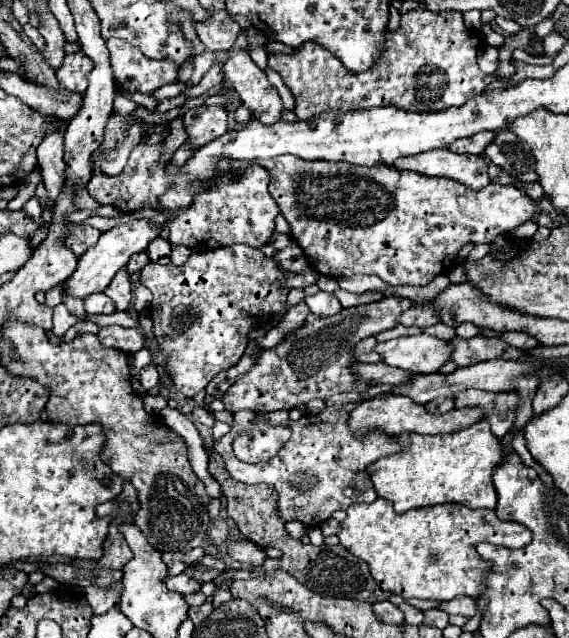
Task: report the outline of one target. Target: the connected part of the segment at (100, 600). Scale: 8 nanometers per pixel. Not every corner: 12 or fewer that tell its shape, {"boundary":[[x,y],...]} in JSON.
{"boundary":[[122,584],[84,588],[96,616],[114,608]]}

